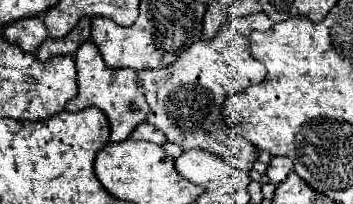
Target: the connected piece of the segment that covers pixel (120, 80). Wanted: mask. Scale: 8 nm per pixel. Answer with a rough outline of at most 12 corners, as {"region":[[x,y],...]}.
{"region":[[92,41],[76,51],[78,93],[68,111],[92,105],[120,143],[146,119],[134,71],[106,67]]}

